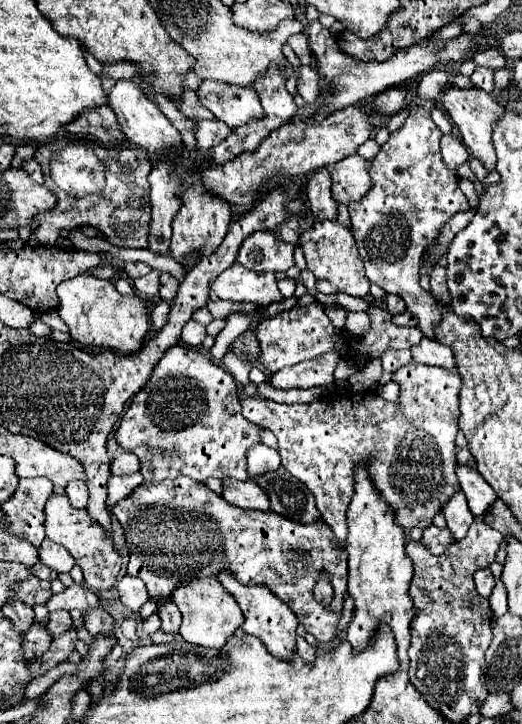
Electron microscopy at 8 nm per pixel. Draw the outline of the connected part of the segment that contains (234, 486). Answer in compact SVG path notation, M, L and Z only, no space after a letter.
M225 477L223 479L223 493L221 493L221 497L227 503L231 503L235 507L241 507L241 509L259 509L259 511L267 511L269 509L267 495L251 479L237 481L237 479Z

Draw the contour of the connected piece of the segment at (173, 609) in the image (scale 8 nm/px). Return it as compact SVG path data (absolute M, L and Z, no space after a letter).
M163 599L157 605L157 615L161 617L161 629L169 631L169 633L177 633L179 625L181 625L181 613L177 609L177 605L171 599Z

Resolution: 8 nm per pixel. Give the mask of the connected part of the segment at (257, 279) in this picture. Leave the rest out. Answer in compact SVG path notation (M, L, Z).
M233 263L229 269L219 273L209 287L219 299L237 303L251 301L257 305L269 305L283 299L273 273L255 273L239 263Z

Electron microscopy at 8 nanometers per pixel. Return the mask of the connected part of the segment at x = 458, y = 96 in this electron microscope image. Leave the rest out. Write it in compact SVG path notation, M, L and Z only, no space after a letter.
M453 85L443 91L441 105L447 109L451 121L459 127L461 139L463 139L465 147L471 151L471 155L481 159L483 165L487 165L487 169L493 171L495 169L495 149L493 149L493 141L491 141L491 129L493 129L493 123L503 115L503 105L495 103L489 93L485 93L477 87L459 89Z

